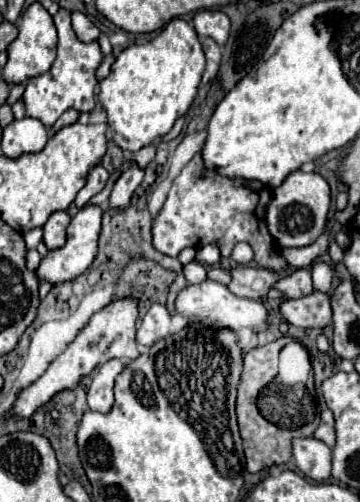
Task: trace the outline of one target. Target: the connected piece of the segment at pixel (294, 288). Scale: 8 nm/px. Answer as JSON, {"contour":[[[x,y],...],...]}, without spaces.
{"contour":[[[297,269],[291,275],[283,275],[275,283],[277,289],[285,293],[285,297],[301,297],[305,293],[313,291],[311,285],[311,271],[309,269]]]}

